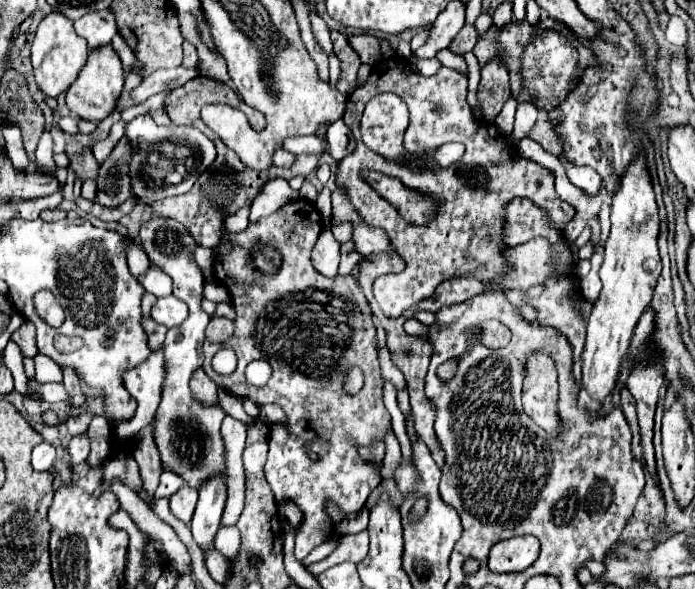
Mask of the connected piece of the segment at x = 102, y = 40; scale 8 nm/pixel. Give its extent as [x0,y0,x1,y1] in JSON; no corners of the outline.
[75,9,117,51]

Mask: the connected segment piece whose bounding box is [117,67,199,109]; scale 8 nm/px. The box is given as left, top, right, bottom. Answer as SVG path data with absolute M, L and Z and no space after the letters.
M177 67L177 69L159 69L153 75L145 77L141 81L141 85L137 89L133 89L133 93L129 97L119 99L119 109L131 107L133 103L143 103L145 99L149 99L155 93L161 91L169 91L169 89L177 89L181 85L185 85L187 81L195 79L199 73L197 69L185 69L185 67Z

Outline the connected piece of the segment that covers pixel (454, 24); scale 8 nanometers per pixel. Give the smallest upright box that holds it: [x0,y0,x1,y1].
[417,3,465,59]

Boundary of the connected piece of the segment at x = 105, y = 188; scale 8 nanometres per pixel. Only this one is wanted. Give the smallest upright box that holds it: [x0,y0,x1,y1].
[97,139,131,209]

